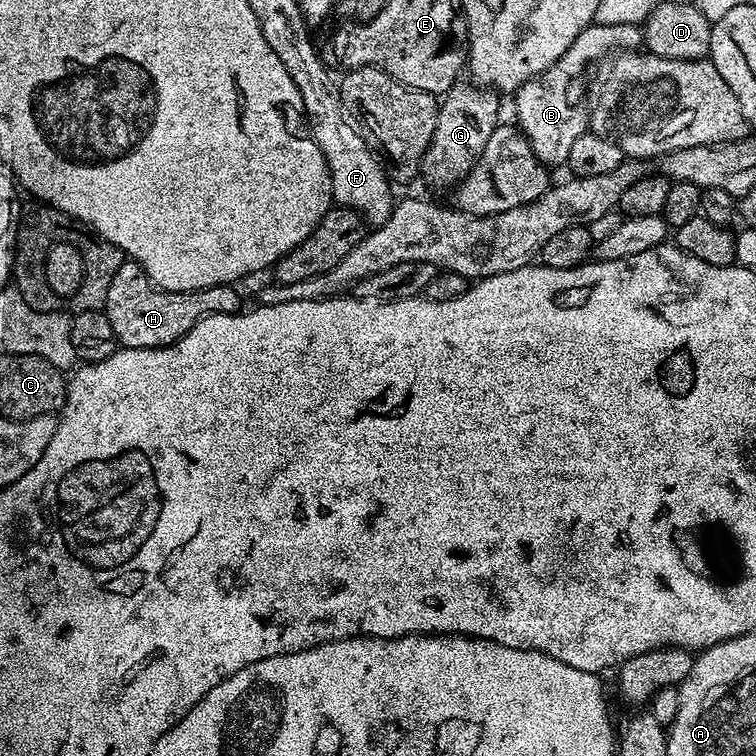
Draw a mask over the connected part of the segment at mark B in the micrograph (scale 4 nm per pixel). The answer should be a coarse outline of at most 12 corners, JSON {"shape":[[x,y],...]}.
{"shape":[[593,22],[515,92],[515,123],[541,164],[567,165],[589,131],[580,79],[641,25]]}

